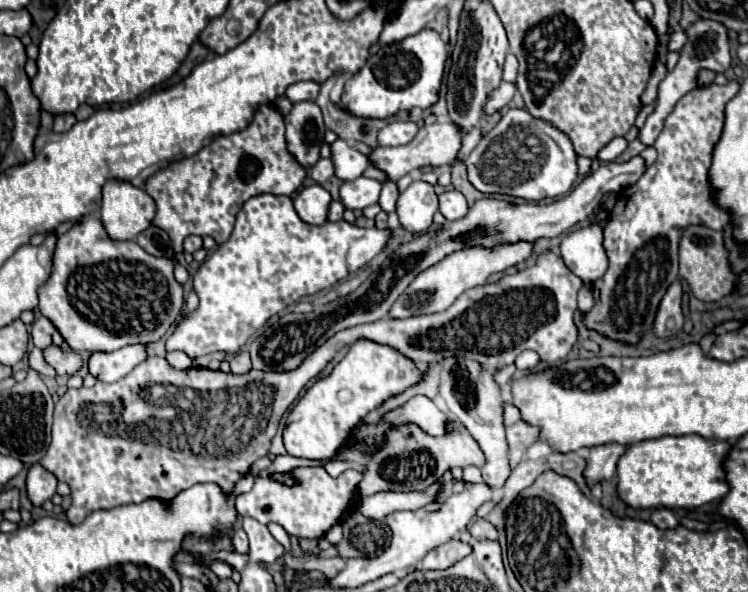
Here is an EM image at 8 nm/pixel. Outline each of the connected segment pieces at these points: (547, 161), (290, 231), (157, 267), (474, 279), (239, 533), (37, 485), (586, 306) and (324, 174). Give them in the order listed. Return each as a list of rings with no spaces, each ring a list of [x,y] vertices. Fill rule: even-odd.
[[[509,109],[497,127],[493,127],[471,151],[471,155],[465,159],[469,181],[481,191],[481,193],[505,193],[513,197],[521,197],[527,201],[541,201],[541,199],[553,199],[567,195],[577,179],[577,155],[573,151],[571,141],[551,127],[543,119],[531,117],[525,109]]]
[[[257,195],[237,213],[227,243],[209,255],[193,277],[199,307],[187,311],[167,339],[167,351],[183,351],[191,359],[215,351],[235,355],[247,339],[273,315],[301,297],[323,291],[369,263],[387,243],[387,233],[361,229],[347,221],[309,225],[295,213],[291,197]]]
[[[97,217],[85,219],[57,239],[53,273],[39,289],[39,311],[59,329],[73,351],[117,351],[127,345],[159,341],[183,307],[183,287],[173,277],[175,259],[153,257],[135,241],[113,241]]]
[[[519,241],[513,245],[501,245],[501,247],[493,247],[493,249],[469,247],[469,249],[455,251],[455,253],[451,253],[451,257],[445,257],[431,269],[425,269],[423,273],[419,273],[419,277],[415,277],[415,281],[411,281],[411,285],[397,297],[395,305],[389,309],[389,319],[407,319],[407,317],[415,317],[415,315],[445,311],[449,305],[453,305],[453,301],[465,289],[483,285],[489,279],[489,275],[493,275],[497,271],[505,271],[513,265],[519,265],[529,255],[531,255],[531,243],[525,243],[525,241]]]
[[[241,527],[233,529],[233,533],[231,533],[231,545],[239,553],[247,553],[249,551],[249,541],[247,541],[247,535],[245,535],[245,531]]]
[[[37,463],[29,469],[29,473],[27,473],[27,497],[35,507],[39,507],[47,499],[51,499],[55,495],[55,487],[57,487],[55,475],[49,473],[43,465]]]
[[[583,285],[578,293],[578,307],[581,312],[588,312],[594,305],[594,298],[591,287]]]
[[[319,159],[315,167],[311,167],[311,177],[317,183],[325,183],[335,173],[335,165],[331,159]]]

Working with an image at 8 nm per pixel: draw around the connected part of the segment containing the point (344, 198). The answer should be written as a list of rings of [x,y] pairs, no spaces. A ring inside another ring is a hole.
[[[357,177],[353,181],[343,181],[339,187],[341,203],[347,209],[365,209],[367,205],[377,203],[381,193],[381,183],[369,177]]]

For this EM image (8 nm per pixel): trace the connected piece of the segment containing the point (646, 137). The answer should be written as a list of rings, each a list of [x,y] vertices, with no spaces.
[[[699,19],[697,23],[693,23],[689,29],[687,29],[687,35],[689,35],[689,41],[687,45],[681,49],[681,59],[677,63],[677,67],[673,71],[667,73],[667,77],[661,81],[659,85],[659,97],[657,97],[657,103],[655,103],[655,113],[647,117],[647,123],[645,127],[639,131],[639,141],[649,147],[655,143],[655,139],[659,137],[661,129],[663,129],[663,123],[665,123],[665,117],[673,111],[675,103],[685,95],[689,93],[691,89],[697,87],[695,79],[697,79],[697,73],[699,69],[711,69],[715,73],[723,73],[725,69],[729,69],[731,65],[731,55],[729,55],[729,43],[727,43],[727,29],[717,23],[717,21],[709,21],[709,19]]]

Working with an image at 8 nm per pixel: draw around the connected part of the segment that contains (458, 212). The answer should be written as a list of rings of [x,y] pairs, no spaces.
[[[451,189],[451,191],[443,191],[439,195],[439,211],[443,213],[445,219],[449,221],[455,221],[455,219],[461,219],[465,213],[467,213],[467,201],[465,197]]]

